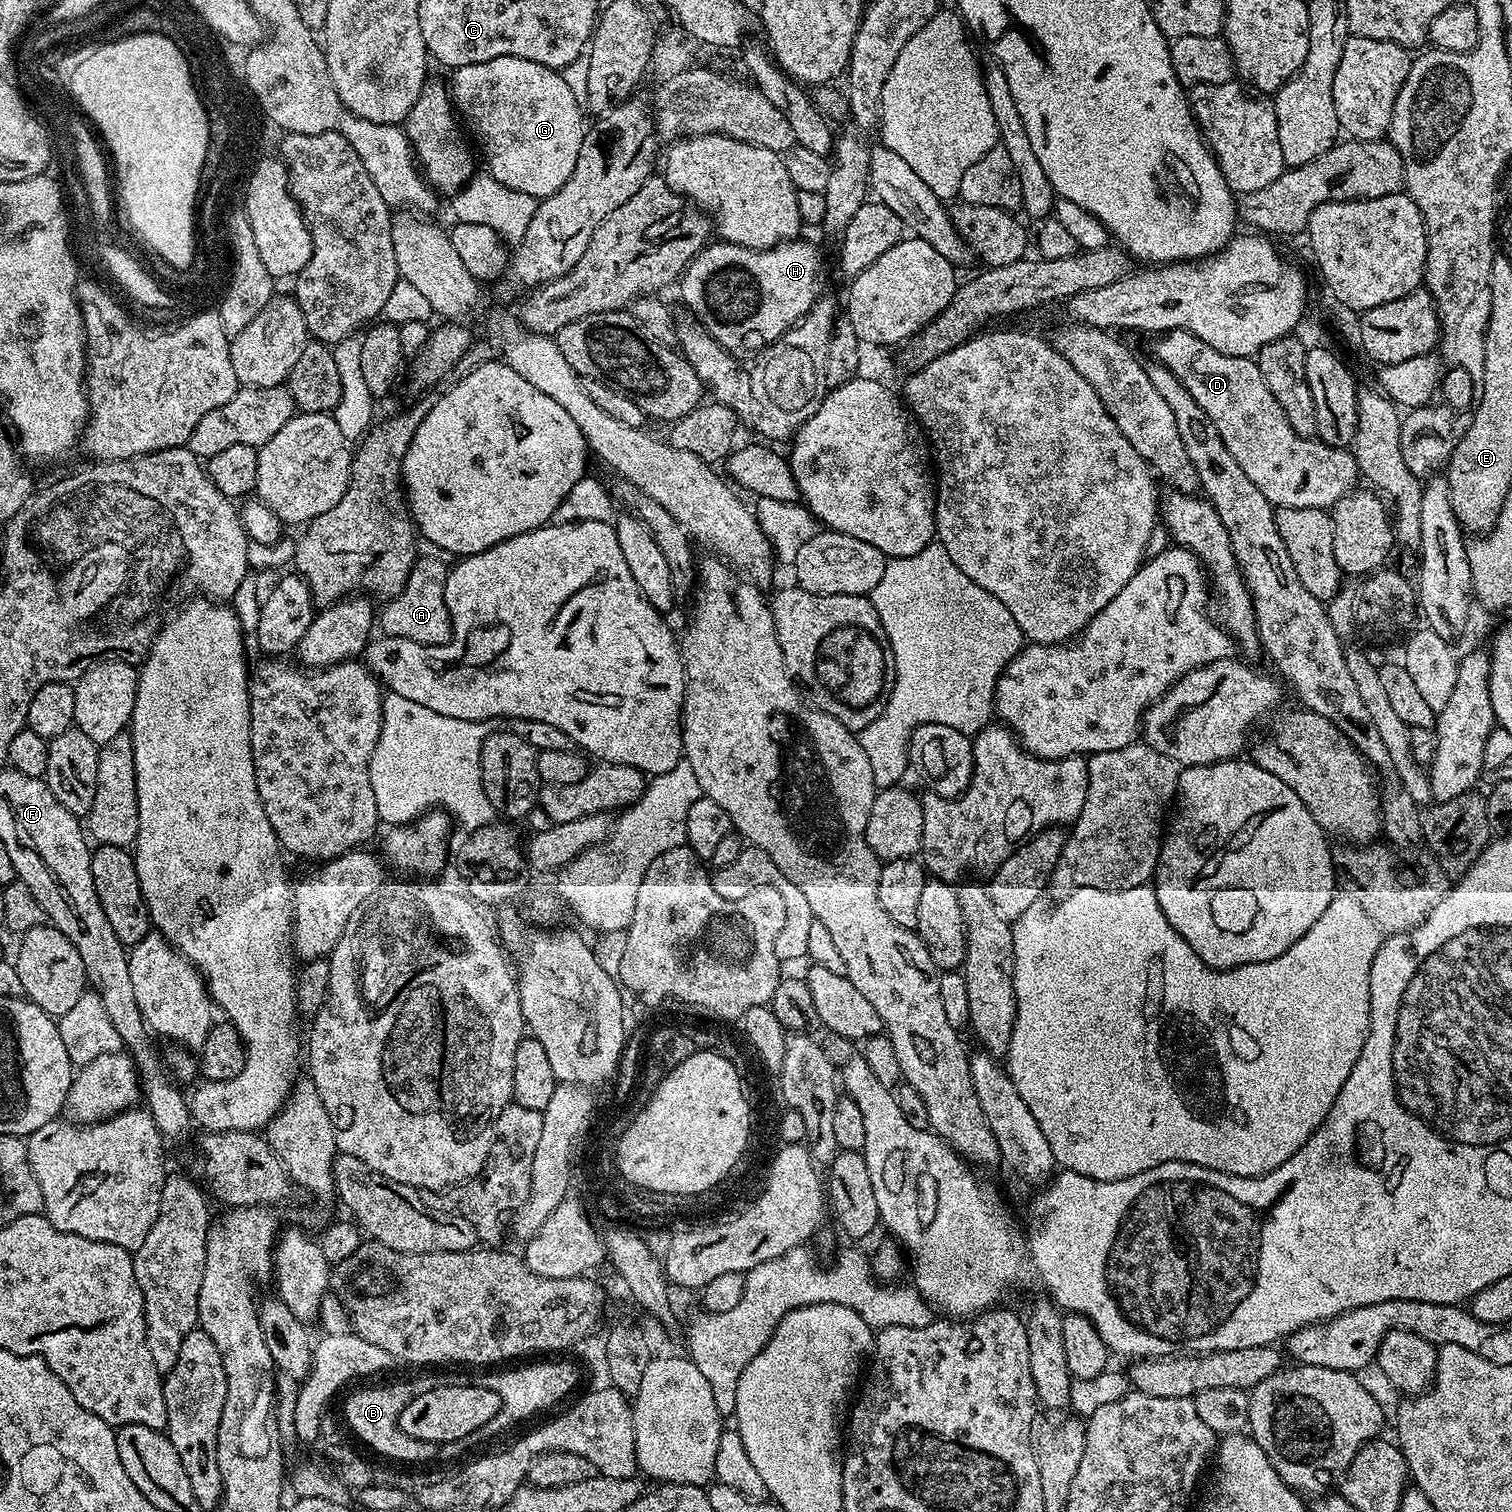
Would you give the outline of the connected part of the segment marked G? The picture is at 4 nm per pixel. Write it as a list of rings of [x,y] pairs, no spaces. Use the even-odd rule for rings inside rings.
[[[503,56],[490,58],[490,62],[478,62],[474,66],[462,66],[455,69],[451,76],[450,91],[455,111],[476,127],[484,143],[484,160],[488,163],[485,164],[486,171],[502,182],[502,186],[543,198],[557,192],[571,178],[574,162],[578,162],[578,150],[582,150],[584,141],[585,113],[557,69],[530,62],[526,58]]]

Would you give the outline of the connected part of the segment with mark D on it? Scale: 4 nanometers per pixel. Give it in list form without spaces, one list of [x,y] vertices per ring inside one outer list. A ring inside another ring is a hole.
[[[1173,328],[1159,337],[1155,359],[1166,365],[1190,390],[1190,394],[1218,426],[1226,450],[1234,454],[1250,482],[1266,494],[1277,509],[1331,509],[1343,496],[1357,487],[1358,471],[1353,453],[1348,448],[1332,448],[1318,438],[1294,434],[1286,422],[1278,398],[1270,394],[1262,370],[1251,356],[1231,356],[1206,346],[1202,338],[1182,328]]]

